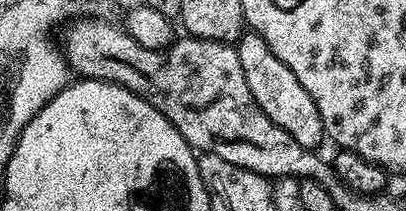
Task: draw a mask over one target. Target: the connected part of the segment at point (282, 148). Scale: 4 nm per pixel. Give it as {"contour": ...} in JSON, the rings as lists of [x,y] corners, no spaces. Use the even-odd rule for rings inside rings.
{"contour":[[[86,16],[76,21],[71,28],[67,36],[65,55],[70,69],[80,79],[92,78],[98,82],[112,82],[124,86],[126,90],[145,100],[149,106],[157,108],[157,112],[165,115],[173,124],[173,128],[181,132],[183,139],[196,152],[216,154],[221,156],[221,160],[229,160],[229,164],[237,164],[241,168],[262,174],[268,180],[299,180],[304,177],[303,157],[308,157],[309,152],[258,106],[255,95],[249,90],[241,56],[234,45],[196,36],[179,36],[166,50],[154,50],[137,44],[137,40],[133,40],[133,36],[129,36],[122,25],[114,26],[103,18]]]}

